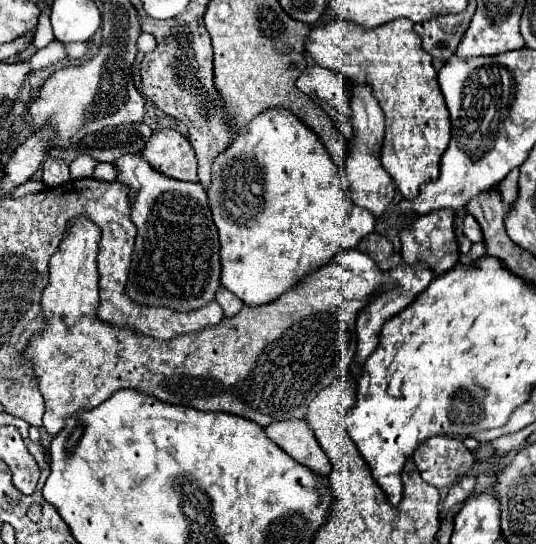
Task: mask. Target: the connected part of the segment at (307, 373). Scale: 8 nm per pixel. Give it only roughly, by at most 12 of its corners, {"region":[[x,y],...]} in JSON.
{"region":[[99,225],[49,259],[21,355],[43,427],[127,387],[261,427],[349,373],[391,281],[347,249],[271,303],[151,339],[97,317]]}

